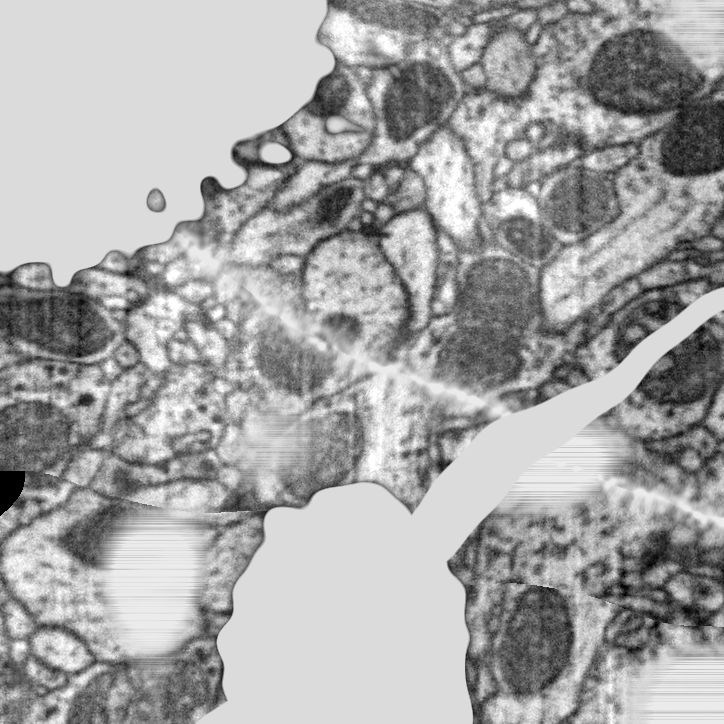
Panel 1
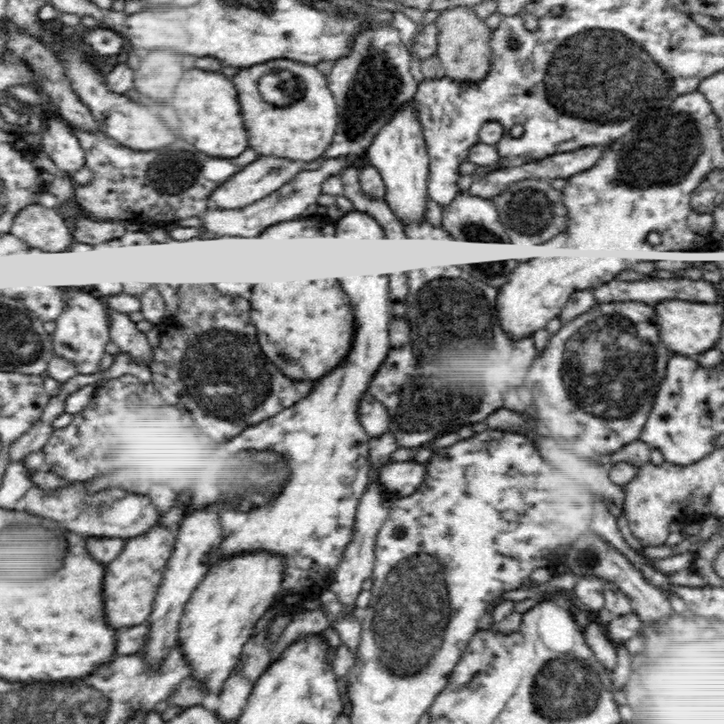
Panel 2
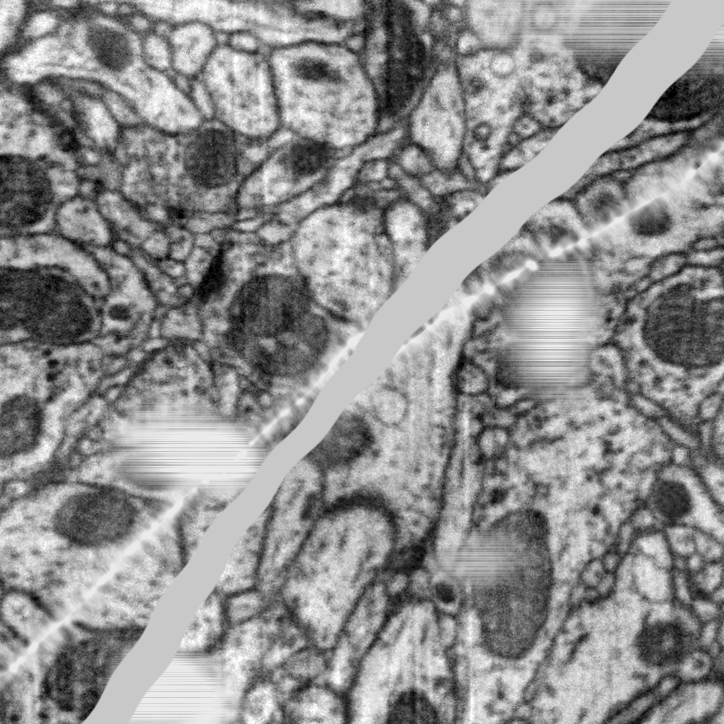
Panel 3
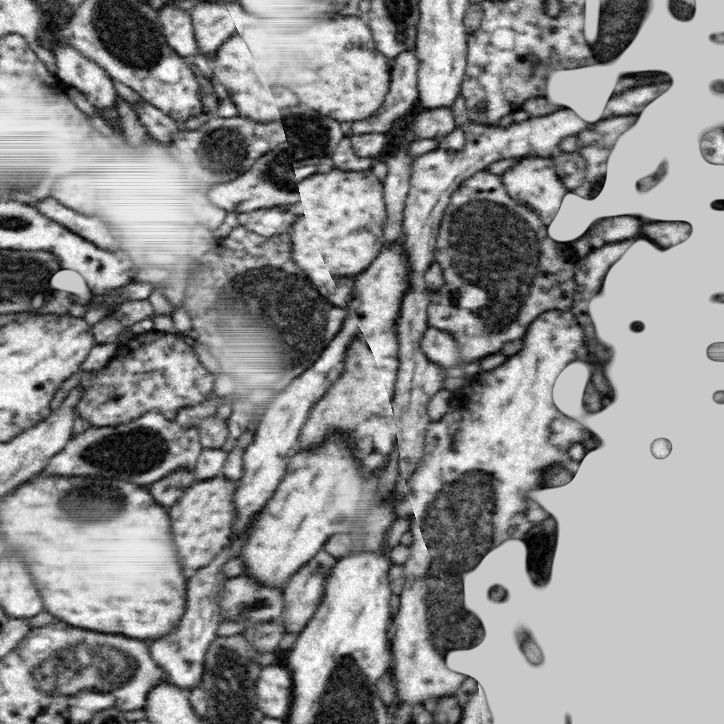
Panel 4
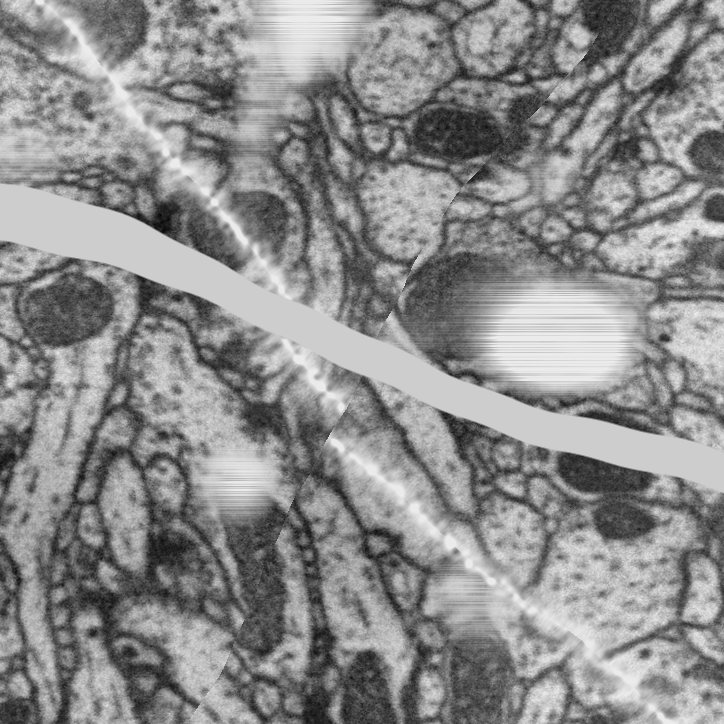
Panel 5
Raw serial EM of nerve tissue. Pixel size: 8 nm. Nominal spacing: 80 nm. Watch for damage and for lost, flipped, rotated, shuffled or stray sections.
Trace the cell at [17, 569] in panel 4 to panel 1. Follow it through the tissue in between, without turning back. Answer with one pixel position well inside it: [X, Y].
[59, 650]

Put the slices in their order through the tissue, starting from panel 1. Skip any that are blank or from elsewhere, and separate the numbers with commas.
1, 2, 3, 4, 5

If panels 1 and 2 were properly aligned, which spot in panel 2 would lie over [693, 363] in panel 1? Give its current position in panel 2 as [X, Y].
[629, 374]

